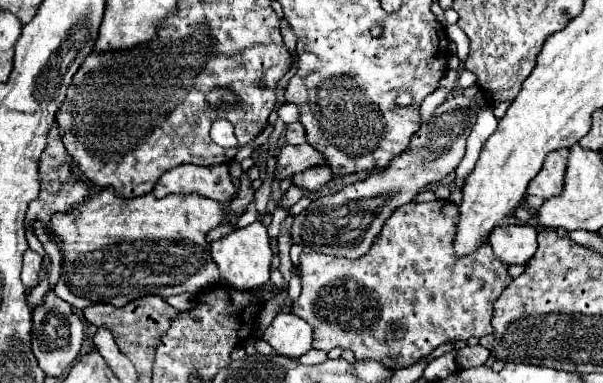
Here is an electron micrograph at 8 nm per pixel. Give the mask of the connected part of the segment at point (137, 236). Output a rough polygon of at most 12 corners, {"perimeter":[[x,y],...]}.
{"perimeter":[[198,194],[52,216],[68,290],[120,308],[220,282]]}

